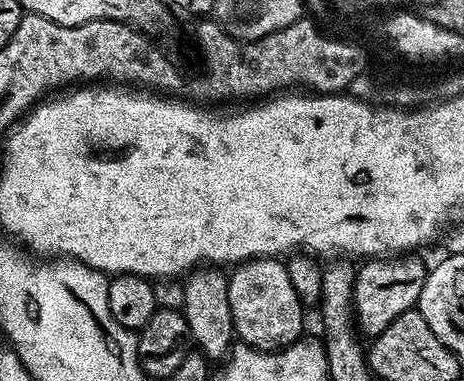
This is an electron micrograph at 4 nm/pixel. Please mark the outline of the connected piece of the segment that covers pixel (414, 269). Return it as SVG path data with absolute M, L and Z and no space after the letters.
M412 253L395 257L369 259L356 273L352 290L352 310L354 322L365 336L375 337L384 332L402 313L413 310L419 304L424 278L429 268Z

